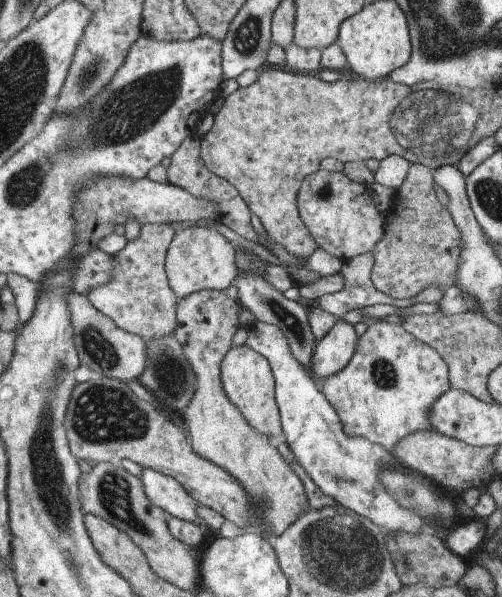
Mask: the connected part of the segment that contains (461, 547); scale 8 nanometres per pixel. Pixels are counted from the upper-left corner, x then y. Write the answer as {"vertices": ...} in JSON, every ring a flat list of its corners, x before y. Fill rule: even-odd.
{"vertices":[[486,518,473,519,468,522,459,523,457,527,447,535,441,536,446,550,451,551,457,557,464,558,475,551,485,539]]}

